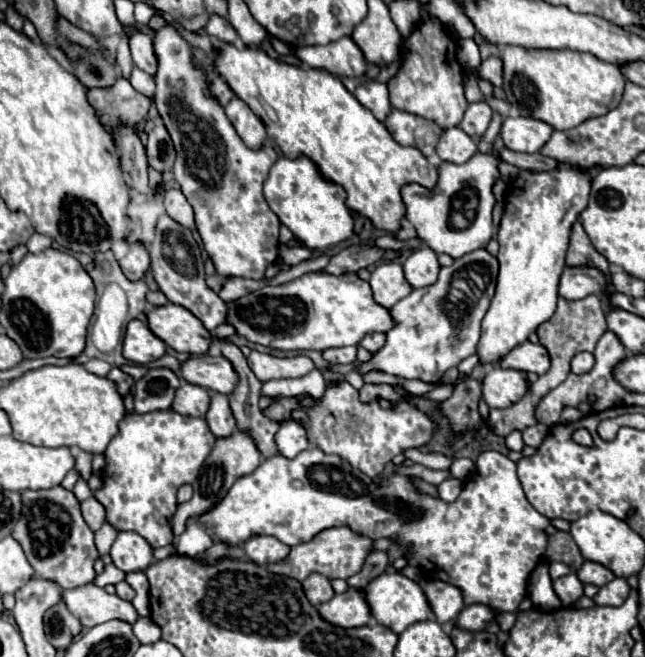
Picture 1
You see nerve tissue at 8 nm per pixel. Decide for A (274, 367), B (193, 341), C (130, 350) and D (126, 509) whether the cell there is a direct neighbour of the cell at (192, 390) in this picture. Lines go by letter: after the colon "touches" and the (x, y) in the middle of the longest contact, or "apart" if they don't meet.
A: apart
B: apart
C: apart
D: touches (185, 414)

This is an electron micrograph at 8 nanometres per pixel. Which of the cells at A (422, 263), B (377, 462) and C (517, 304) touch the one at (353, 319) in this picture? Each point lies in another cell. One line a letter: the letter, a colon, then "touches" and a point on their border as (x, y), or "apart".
A: apart
B: apart
C: apart

